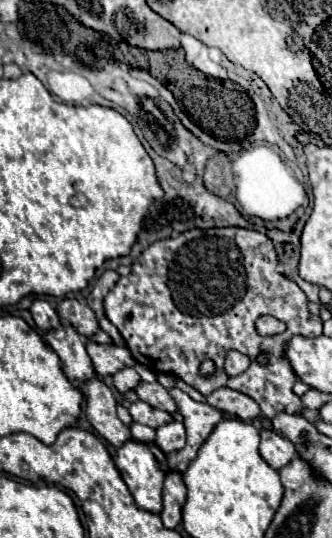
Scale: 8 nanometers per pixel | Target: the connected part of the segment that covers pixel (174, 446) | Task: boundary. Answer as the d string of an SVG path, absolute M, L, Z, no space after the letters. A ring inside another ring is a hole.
M172 421L166 423L164 427L156 429L156 445L164 451L164 453L174 453L180 451L186 445L186 429L182 423Z

